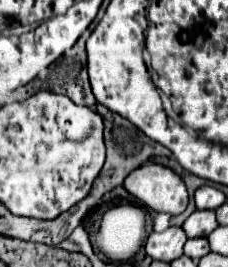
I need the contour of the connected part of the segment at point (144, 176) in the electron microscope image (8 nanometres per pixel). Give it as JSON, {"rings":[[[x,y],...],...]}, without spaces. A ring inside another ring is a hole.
{"rings":[[[143,164],[135,168],[125,178],[123,186],[147,208],[171,216],[181,214],[189,202],[183,180],[171,168],[161,164]]]}

